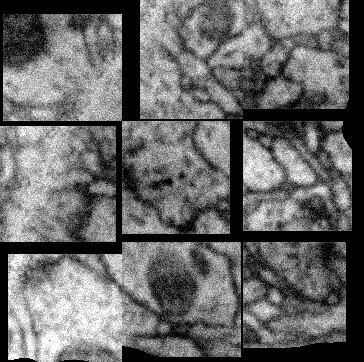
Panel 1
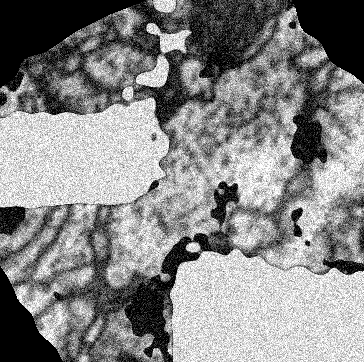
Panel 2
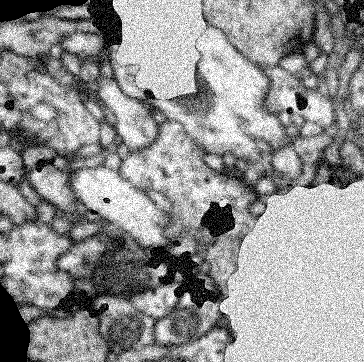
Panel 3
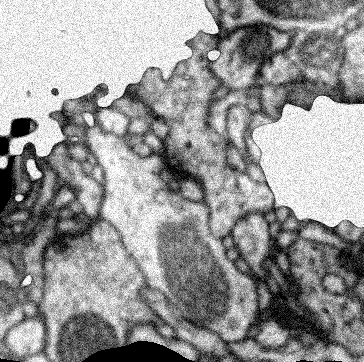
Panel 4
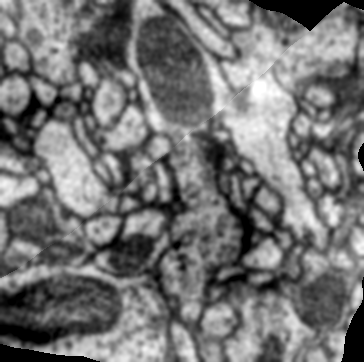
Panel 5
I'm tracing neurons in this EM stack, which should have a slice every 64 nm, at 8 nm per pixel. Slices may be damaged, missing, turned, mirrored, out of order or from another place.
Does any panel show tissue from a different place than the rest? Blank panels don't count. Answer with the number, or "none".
2

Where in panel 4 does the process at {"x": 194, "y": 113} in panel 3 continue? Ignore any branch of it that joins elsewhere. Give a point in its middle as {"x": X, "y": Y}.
{"x": 168, "y": 237}

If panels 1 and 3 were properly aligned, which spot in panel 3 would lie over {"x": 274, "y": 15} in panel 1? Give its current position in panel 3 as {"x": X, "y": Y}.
{"x": 88, "y": 337}

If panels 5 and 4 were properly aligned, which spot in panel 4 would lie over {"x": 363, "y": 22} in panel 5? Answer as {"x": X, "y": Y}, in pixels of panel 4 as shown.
{"x": 41, "y": 305}

